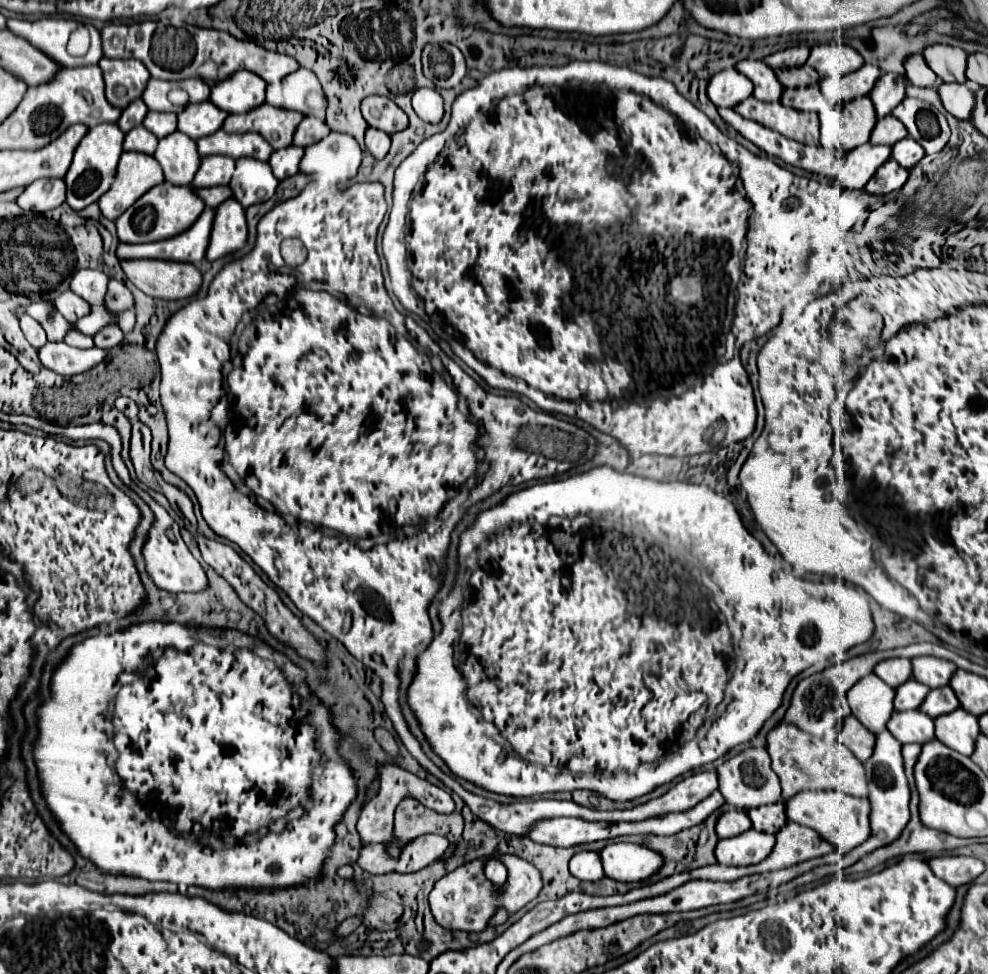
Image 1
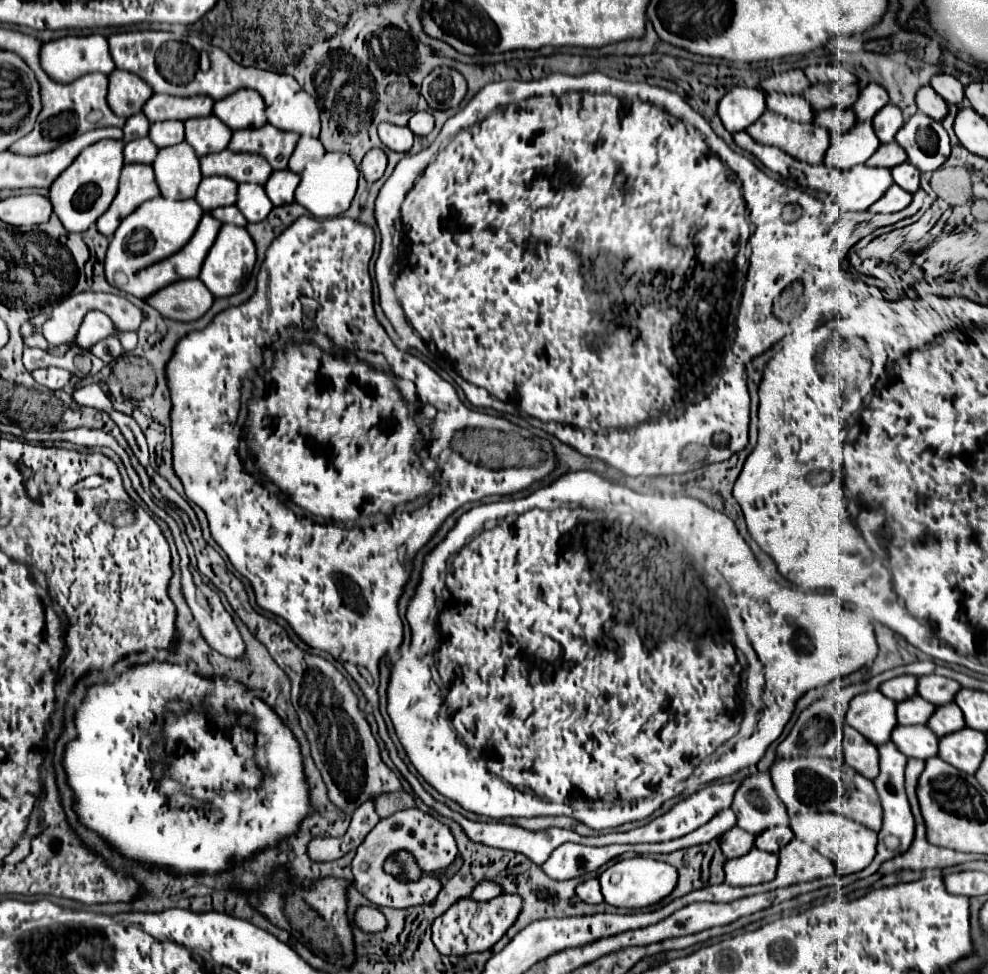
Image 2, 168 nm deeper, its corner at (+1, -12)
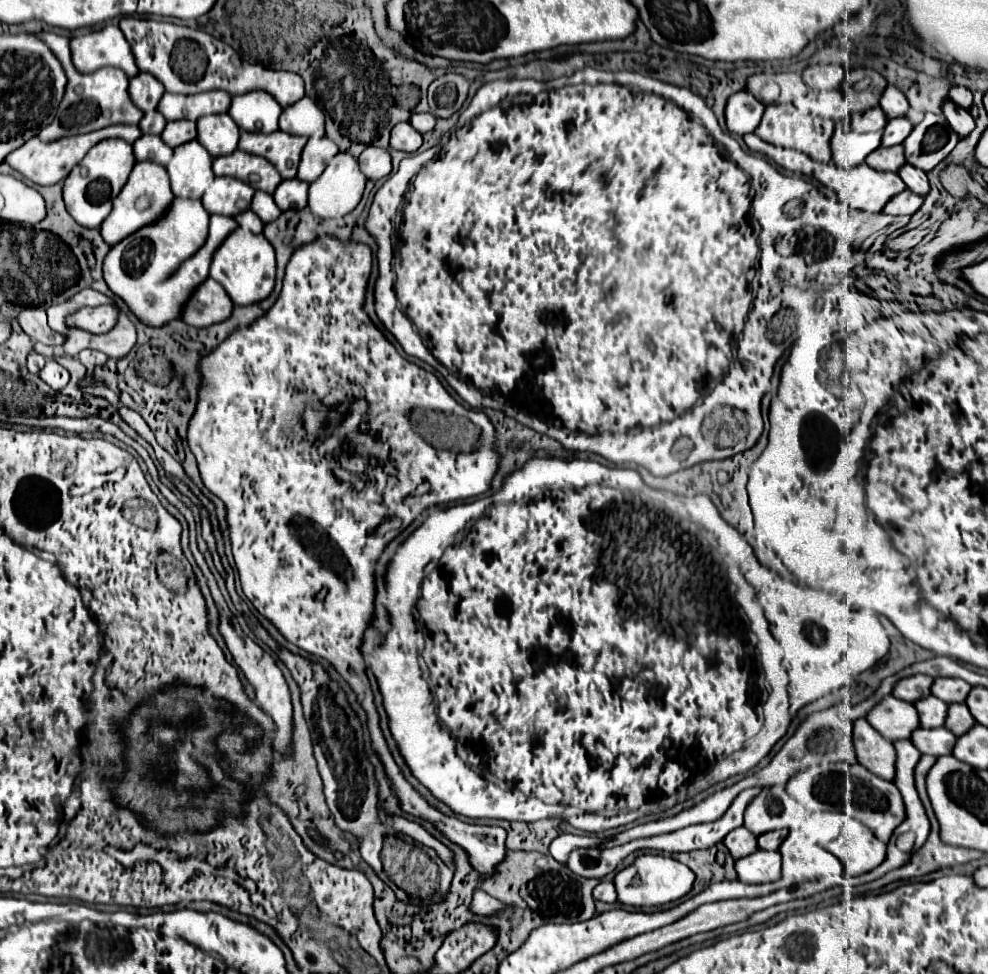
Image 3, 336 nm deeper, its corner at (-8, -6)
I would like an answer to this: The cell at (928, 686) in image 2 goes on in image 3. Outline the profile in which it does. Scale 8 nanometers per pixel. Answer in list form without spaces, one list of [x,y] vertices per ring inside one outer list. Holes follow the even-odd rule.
[[[938,677],[934,679],[934,685],[932,685],[932,695],[946,701],[946,703],[964,703],[968,693],[970,693],[970,685],[962,679],[944,679],[944,677]]]

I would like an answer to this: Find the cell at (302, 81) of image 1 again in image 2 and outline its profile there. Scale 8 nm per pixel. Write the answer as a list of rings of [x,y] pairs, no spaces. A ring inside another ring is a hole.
[[[299,91],[287,103],[269,105],[265,109],[267,121],[281,131],[295,131],[295,133],[309,133],[319,137],[319,109],[309,93]]]

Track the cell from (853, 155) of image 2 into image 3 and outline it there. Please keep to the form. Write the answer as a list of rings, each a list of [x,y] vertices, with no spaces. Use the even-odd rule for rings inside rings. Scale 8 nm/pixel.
[[[836,129],[830,139],[832,161],[842,169],[854,169],[864,159],[880,147],[882,131],[874,133],[856,133],[850,129]]]

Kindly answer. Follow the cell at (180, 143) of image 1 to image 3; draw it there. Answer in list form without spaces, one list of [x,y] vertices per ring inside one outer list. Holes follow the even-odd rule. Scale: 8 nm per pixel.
[[[198,141],[176,147],[166,171],[170,175],[172,193],[184,199],[200,199],[214,181],[212,157]]]

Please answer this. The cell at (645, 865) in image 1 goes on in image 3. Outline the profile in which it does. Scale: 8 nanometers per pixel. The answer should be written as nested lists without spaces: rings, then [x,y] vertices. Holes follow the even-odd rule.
[[[640,855],[630,867],[622,869],[614,879],[618,901],[624,905],[634,905],[634,907],[650,907],[650,905],[664,905],[664,903],[676,901],[692,889],[692,883],[694,883],[694,873],[680,861],[672,857],[664,857],[664,855]],[[634,877],[640,877],[644,885],[634,887],[632,885]]]

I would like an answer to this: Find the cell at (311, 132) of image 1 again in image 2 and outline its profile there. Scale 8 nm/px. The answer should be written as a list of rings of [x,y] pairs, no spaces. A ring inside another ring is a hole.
[[[301,135],[299,143],[289,159],[289,169],[295,173],[301,173],[309,161],[317,161],[323,155],[325,155],[325,147],[319,139],[309,137],[309,135]]]

